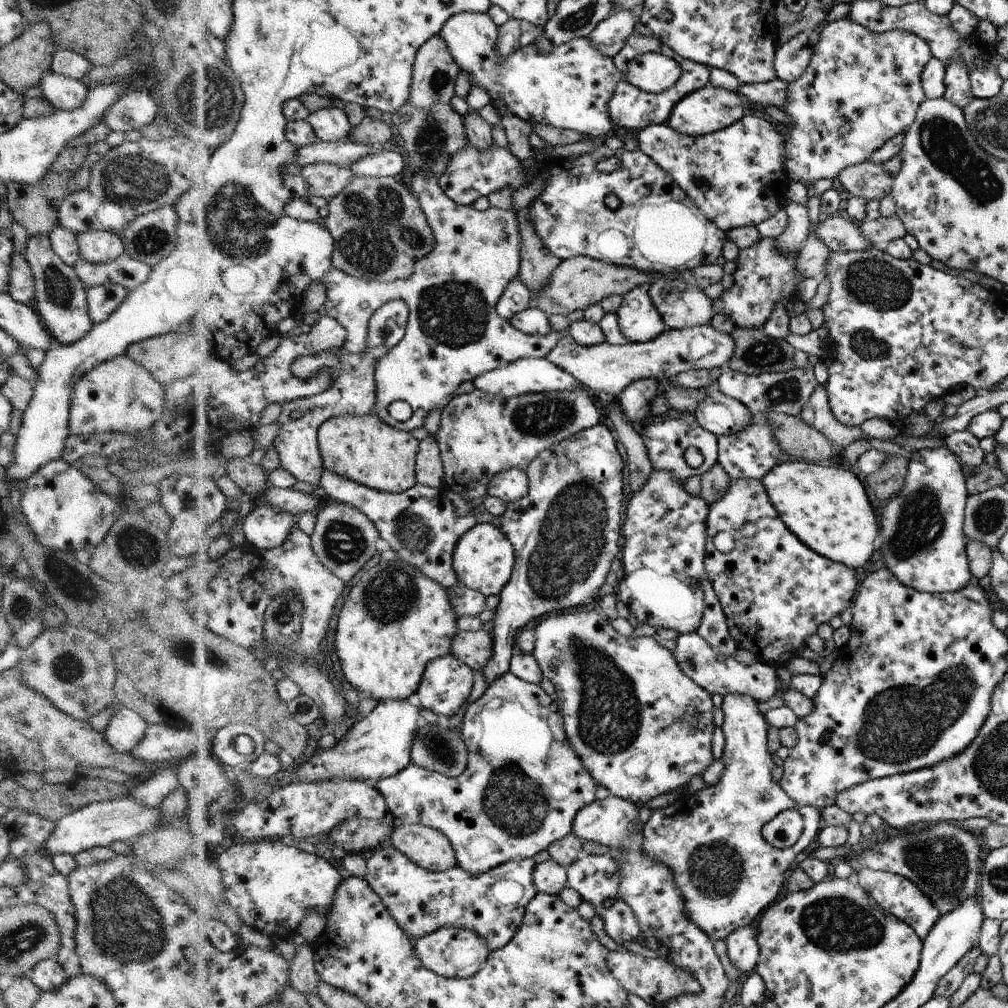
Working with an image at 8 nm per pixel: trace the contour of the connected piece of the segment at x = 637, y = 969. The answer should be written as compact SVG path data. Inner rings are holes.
M626 950L608 952L608 968L611 974L618 980L619 985L628 993L642 998L647 1004L663 1004L680 996L680 994L700 994L701 985L695 980L694 976L670 962L657 958L643 958L640 954L631 953Z

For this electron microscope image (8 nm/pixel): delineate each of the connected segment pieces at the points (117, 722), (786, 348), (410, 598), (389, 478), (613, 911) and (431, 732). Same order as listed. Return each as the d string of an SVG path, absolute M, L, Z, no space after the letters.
M120 703L103 730L105 742L112 746L114 752L131 754L142 742L149 726L137 712Z
M736 327L730 336L735 339L736 352L732 354L731 361L728 362L726 368L743 374L760 375L788 372L795 367L794 356L797 350L785 339L767 336L762 329L740 329L739 327Z
M398 556L397 559L390 562L381 561L379 565L372 568L368 573L365 573L359 583L352 589L339 617L336 648L347 680L361 692L370 692L372 697L379 700L379 702L382 700L409 700L416 698L420 686L423 685L428 666L431 665L432 660L447 656L451 653L452 642L455 639L455 635L460 632L458 628L458 618L456 612L452 610L450 602L448 602L448 594L446 594L444 584L436 582L436 580L430 578L424 570L420 570L418 566L414 567L412 562L404 560L403 557Z
M377 413L332 418L319 431L319 442L325 469L338 472L344 478L392 494L402 494L419 485L420 440L411 432L384 422Z
M583 854L573 864L566 868L567 887L573 888L580 894L582 900L590 903L596 915L600 916L606 933L615 943L635 941L640 936L640 926L638 920L629 908L618 896L618 884L620 884L620 874L618 874L618 864L611 854L603 856L591 856Z
M444 720L436 724L424 724L416 736L413 763L444 774L458 777L466 769L468 752L461 730L450 730Z

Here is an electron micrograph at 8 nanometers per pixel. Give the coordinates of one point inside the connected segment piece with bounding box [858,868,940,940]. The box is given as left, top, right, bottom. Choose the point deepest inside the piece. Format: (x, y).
(897, 895)

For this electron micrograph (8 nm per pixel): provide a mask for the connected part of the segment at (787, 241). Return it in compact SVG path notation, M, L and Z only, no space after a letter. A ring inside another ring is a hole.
M789 201L784 208L787 214L787 228L776 238L776 250L782 254L792 254L801 250L810 231L809 216L806 206Z

